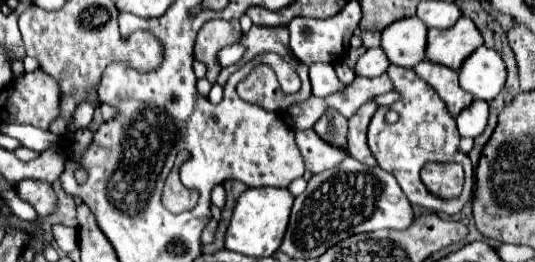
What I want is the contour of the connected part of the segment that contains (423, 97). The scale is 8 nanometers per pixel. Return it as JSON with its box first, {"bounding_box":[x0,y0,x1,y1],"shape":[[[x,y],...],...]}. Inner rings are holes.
{"bounding_box":[367,64,473,214],"shape":[[[391,64],[389,78],[391,78],[393,86],[405,86],[401,100],[397,100],[393,106],[389,106],[399,114],[399,120],[395,124],[385,124],[383,114],[385,114],[387,106],[377,108],[377,112],[369,124],[369,134],[367,134],[369,148],[371,148],[377,164],[397,178],[399,186],[403,188],[403,192],[407,194],[411,204],[425,206],[425,208],[431,208],[437,212],[457,214],[463,208],[463,204],[469,200],[469,194],[473,190],[473,168],[471,168],[469,156],[459,150],[459,132],[457,132],[455,118],[449,114],[445,102],[437,96],[437,92],[425,80],[421,80],[413,70]],[[425,162],[459,162],[465,170],[465,188],[463,188],[461,196],[455,200],[443,200],[439,196],[433,196],[419,178],[419,170],[423,168]]]}

